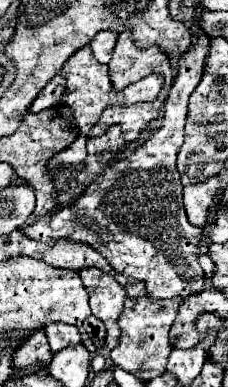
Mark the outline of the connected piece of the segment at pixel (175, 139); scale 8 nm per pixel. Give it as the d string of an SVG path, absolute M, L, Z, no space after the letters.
M200 33L198 43L194 43L186 55L182 55L178 77L174 79L164 105L162 127L154 129L150 139L136 147L136 151L116 161L74 203L56 209L52 215L48 213L24 227L24 235L44 243L52 243L56 239L88 243L100 255L104 255L118 273L146 281L146 291L152 299L176 295L186 297L204 289L204 271L196 261L202 229L194 227L186 219L176 155L184 139L188 97L202 79L208 47L208 37Z

